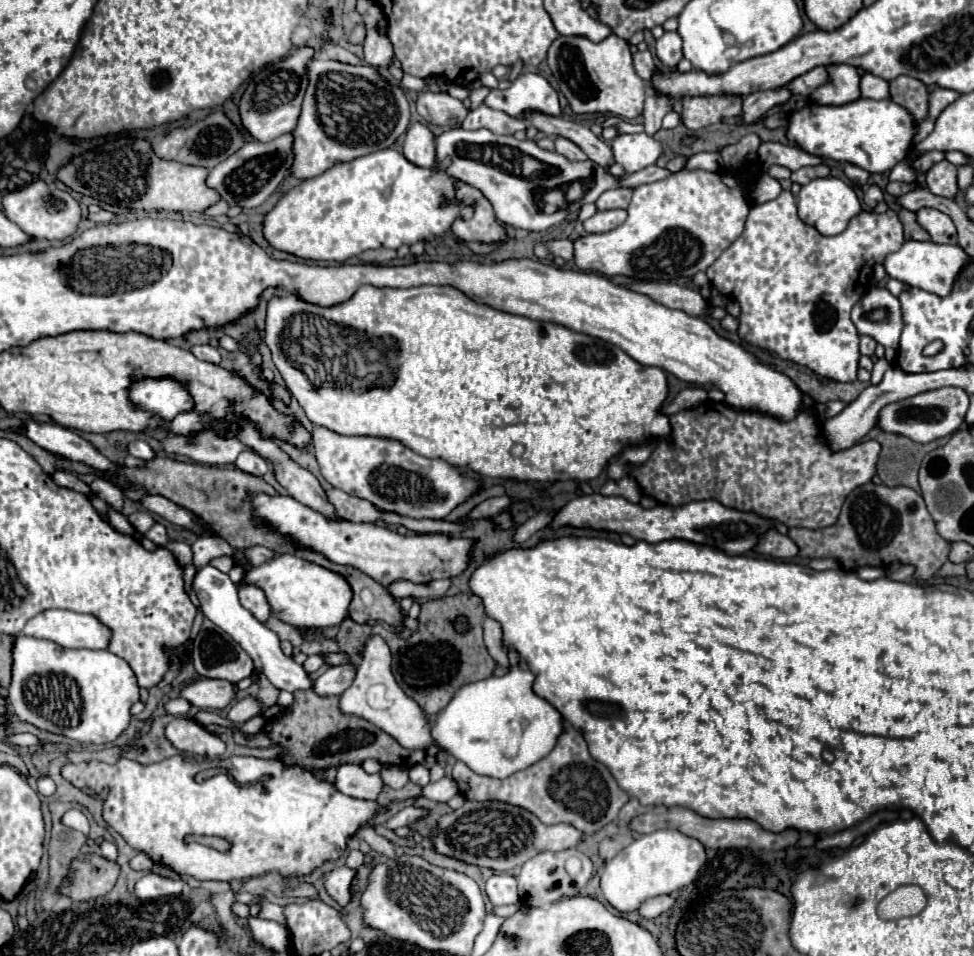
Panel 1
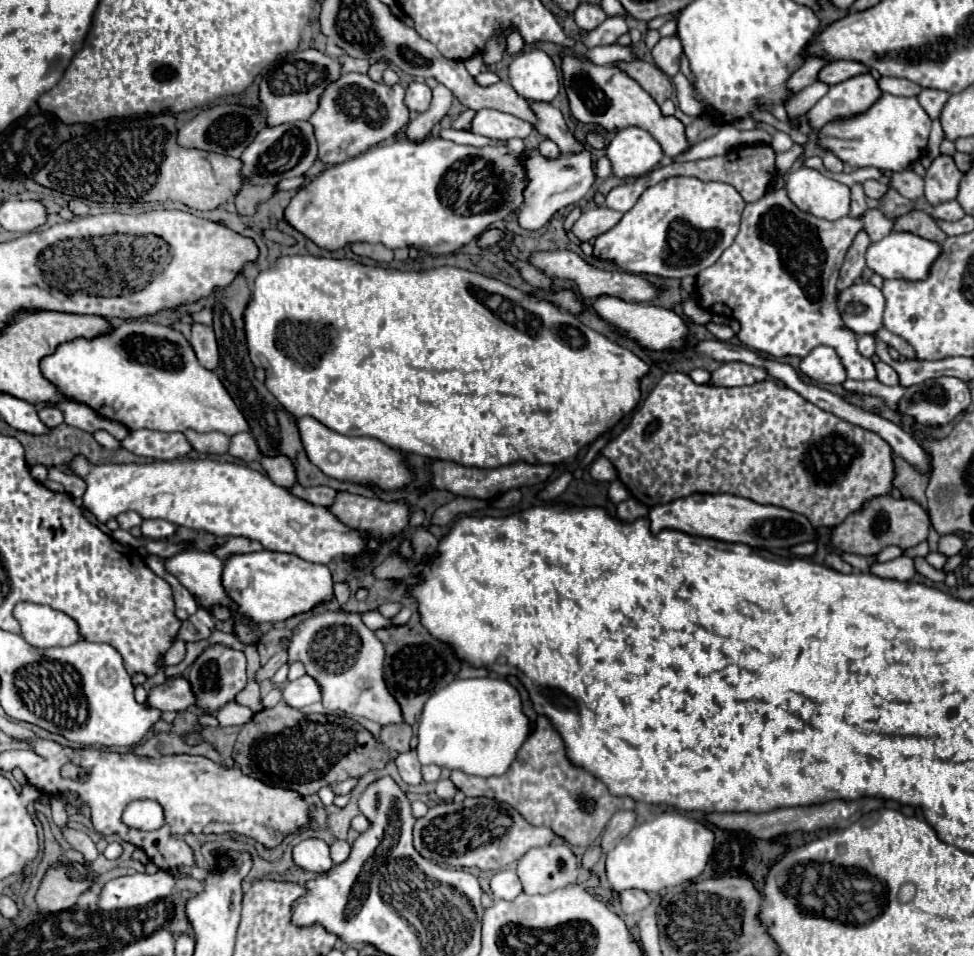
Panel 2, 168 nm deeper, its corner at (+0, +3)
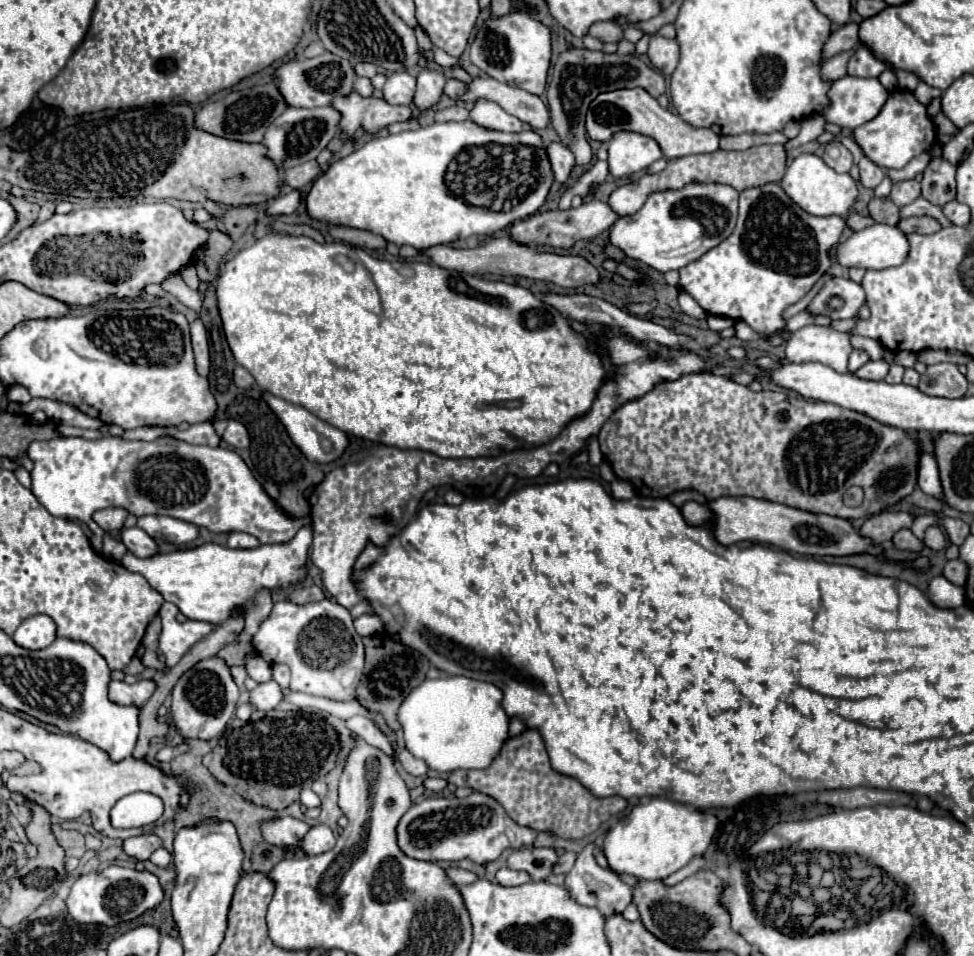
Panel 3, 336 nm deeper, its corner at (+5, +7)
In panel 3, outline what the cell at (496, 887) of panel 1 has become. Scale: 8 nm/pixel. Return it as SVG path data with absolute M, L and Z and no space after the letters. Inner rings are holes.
M502 867L498 873L496 873L496 881L504 887L516 887L516 885L522 885L522 883L528 883L530 877L528 873L522 873L522 871L514 871L514 869L508 869L508 867Z

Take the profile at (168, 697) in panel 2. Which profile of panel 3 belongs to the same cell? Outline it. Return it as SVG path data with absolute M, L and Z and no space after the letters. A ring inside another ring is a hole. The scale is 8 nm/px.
M140 679L134 685L128 685L124 681L112 681L110 683L110 699L120 705L136 705L142 707L156 691L156 683L152 679Z

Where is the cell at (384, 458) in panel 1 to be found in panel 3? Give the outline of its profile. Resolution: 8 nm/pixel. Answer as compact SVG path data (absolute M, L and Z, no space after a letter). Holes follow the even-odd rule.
M264 393L264 399L266 403L270 405L270 409L274 409L274 413L278 415L278 419L282 421L282 425L286 427L290 439L294 441L294 445L298 445L298 449L304 453L304 457L310 461L310 463L318 463L318 465L324 465L324 463L332 463L336 459L342 457L342 453L346 451L346 447L350 445L348 437L344 431L328 425L326 421L314 417L308 409L300 407L300 405L292 405L280 397L274 397L270 393Z

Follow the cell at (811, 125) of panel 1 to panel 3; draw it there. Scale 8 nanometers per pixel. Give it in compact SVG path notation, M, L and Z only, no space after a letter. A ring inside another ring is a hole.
M892 91L880 113L872 121L856 127L852 137L872 163L884 169L902 169L912 157L928 151L934 145L936 129L926 113L926 107L912 93Z

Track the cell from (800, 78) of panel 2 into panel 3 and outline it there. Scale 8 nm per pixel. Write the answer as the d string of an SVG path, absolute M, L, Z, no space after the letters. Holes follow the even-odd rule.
M846 23L838 31L830 33L822 47L822 59L830 59L842 51L852 49L858 43L858 23Z

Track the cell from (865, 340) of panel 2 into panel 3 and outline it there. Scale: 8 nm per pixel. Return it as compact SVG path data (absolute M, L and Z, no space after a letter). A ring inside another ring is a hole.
M854 349L854 351L852 351L852 355L850 355L850 363L848 363L850 373L854 373L856 369L860 369L866 361L868 361L868 355L866 355L862 349Z

